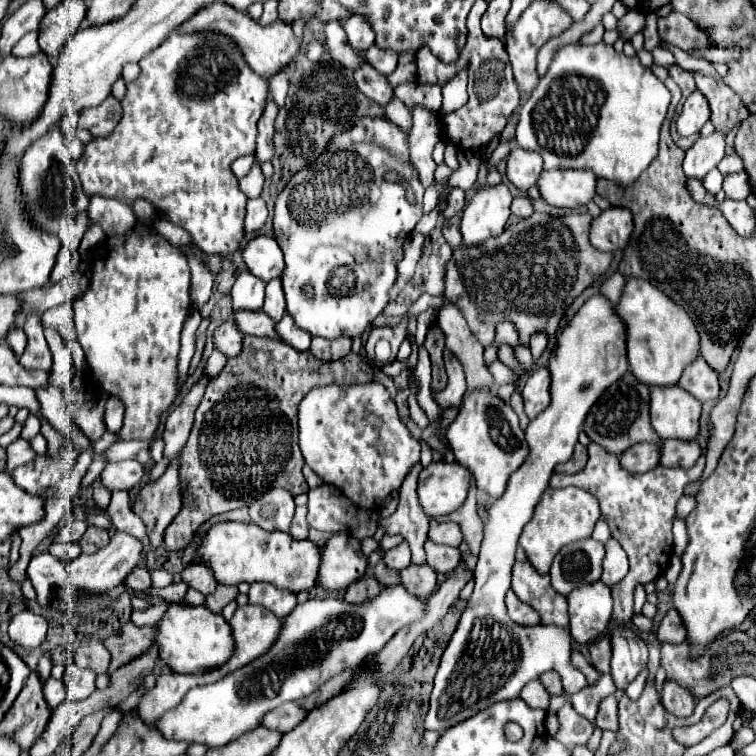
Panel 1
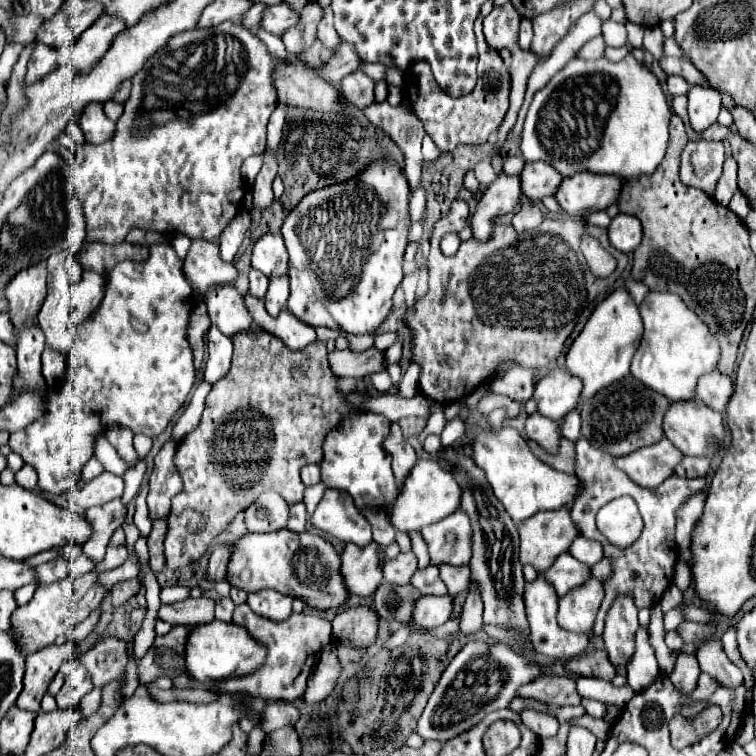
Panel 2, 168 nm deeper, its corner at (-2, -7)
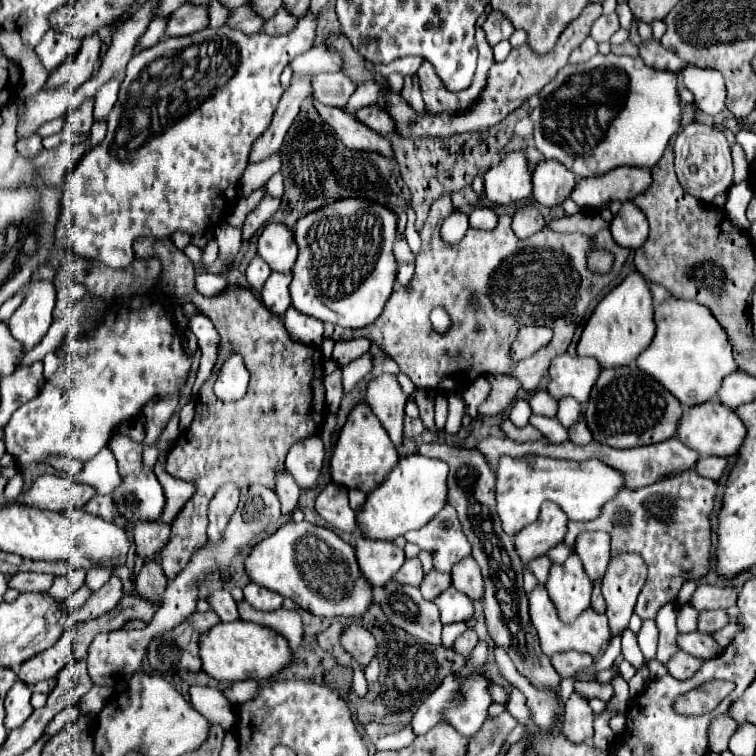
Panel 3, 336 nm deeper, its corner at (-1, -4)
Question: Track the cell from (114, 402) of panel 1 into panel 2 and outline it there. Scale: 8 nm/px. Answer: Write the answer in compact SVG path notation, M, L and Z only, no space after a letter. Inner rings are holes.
M112 427L108 433L106 433L106 439L116 447L116 451L118 451L118 455L130 465L130 467L134 467L134 463L138 463L138 455L136 455L136 449L132 447L132 437L134 437L134 433L130 433L130 429L126 429L126 427Z

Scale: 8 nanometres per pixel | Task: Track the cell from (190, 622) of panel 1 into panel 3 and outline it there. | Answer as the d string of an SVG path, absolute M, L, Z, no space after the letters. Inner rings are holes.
M245 620L235 622L219 622L209 632L199 638L199 656L201 656L201 670L223 682L237 682L237 680L265 680L277 674L283 666L291 660L291 650L287 642L273 630L263 628L259 624L251 624Z

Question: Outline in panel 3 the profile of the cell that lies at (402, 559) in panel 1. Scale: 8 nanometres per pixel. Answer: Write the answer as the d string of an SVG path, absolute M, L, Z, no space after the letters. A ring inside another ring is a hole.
M407 558L405 564L397 570L397 574L393 576L393 580L401 582L401 584L409 584L409 586L419 586L423 578L423 570L421 570L421 562L419 558Z

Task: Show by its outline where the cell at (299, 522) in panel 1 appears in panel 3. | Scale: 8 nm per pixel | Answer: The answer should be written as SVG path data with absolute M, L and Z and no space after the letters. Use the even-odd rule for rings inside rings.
M285 470L285 474L281 474L281 478L277 480L277 496L281 500L281 510L285 516L291 516L293 510L297 508L297 502L299 502L299 494L301 494L301 488L295 484L293 476Z

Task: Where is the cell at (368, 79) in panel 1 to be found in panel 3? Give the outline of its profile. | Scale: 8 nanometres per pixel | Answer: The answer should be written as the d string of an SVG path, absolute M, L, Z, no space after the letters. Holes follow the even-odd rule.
M341 72L317 74L313 78L313 98L327 106L345 106L355 90L357 84Z

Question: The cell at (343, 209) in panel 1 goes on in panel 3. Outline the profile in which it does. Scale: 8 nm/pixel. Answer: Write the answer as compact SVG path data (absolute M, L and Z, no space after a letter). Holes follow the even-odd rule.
M341 198L299 218L293 234L299 246L289 286L293 308L343 328L363 328L375 322L397 278L399 264L393 254L397 214L379 202Z

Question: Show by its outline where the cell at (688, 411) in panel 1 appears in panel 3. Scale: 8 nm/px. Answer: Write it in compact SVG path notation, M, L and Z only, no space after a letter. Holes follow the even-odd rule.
M709 400L697 406L689 406L677 424L677 440L685 446L693 448L701 456L733 456L737 454L743 438L745 438L745 424L737 418L737 414L723 406L719 400Z

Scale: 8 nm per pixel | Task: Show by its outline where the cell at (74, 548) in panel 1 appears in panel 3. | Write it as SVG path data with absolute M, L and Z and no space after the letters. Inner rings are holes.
M21 572L15 574L9 582L11 588L17 588L19 592L47 592L53 584L55 576L53 574L43 574L43 572Z

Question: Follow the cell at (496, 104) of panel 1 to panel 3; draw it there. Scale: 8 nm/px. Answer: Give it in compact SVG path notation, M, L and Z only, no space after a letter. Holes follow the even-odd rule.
M481 28L475 30L475 40L477 40L477 50L479 50L479 64L477 64L477 72L473 78L473 84L463 90L461 94L453 94L449 90L445 90L443 82L437 78L433 66L429 66L429 62L423 62L421 68L417 70L417 78L421 84L421 94L423 94L423 102L425 102L425 112L427 114L463 114L469 108L473 108L481 96L481 92L487 86L487 72L493 66L493 48L489 46L489 42L485 40L485 34Z

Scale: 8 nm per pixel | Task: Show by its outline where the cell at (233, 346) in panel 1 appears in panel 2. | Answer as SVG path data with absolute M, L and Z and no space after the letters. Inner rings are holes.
M214 325L208 329L206 339L208 339L208 361L204 367L204 381L214 385L230 369L232 341L220 329L214 329Z

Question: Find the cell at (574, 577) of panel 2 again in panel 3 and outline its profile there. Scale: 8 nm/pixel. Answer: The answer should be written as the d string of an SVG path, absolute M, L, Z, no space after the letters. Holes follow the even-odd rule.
M541 556L541 558L537 558L537 560L533 560L533 562L527 564L527 568L537 576L539 584L545 584L547 582L547 576L549 576L551 566L553 566L553 562L547 556Z

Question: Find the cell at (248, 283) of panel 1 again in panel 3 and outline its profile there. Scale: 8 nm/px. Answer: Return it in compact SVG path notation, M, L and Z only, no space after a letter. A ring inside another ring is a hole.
M253 258L253 262L247 268L247 282L255 292L261 292L261 288L265 284L265 280L269 278L269 274L271 274L269 266L261 258Z

